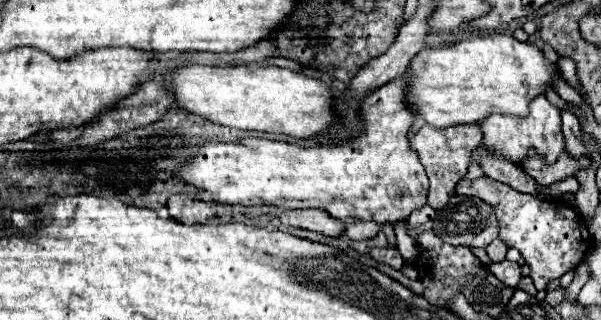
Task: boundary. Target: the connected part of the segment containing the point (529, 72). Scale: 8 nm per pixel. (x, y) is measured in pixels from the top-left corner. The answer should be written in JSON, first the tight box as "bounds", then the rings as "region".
{"bounds":[408,34,562,128],"region":[[[470,34],[470,36],[466,36],[464,40],[460,40],[460,42],[456,42],[456,44],[442,44],[442,46],[426,48],[426,50],[422,50],[422,52],[414,58],[414,62],[410,62],[408,72],[410,72],[410,92],[408,92],[410,108],[412,108],[412,112],[414,112],[416,116],[422,116],[430,126],[436,126],[436,128],[448,128],[448,126],[460,126],[460,124],[478,124],[478,122],[486,120],[486,118],[492,116],[492,114],[514,114],[514,116],[524,118],[524,116],[528,116],[528,104],[530,104],[530,100],[536,98],[536,96],[546,94],[548,88],[554,88],[554,78],[556,78],[556,76],[562,78],[558,66],[552,64],[552,62],[544,56],[544,52],[542,52],[538,46],[528,44],[528,42],[518,42],[516,38],[512,38],[512,36],[508,36],[508,34]]]}

